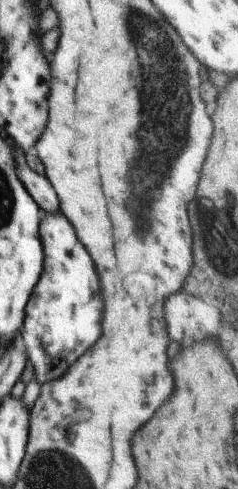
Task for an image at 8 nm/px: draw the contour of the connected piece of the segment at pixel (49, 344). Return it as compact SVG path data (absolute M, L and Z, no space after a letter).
M60 211L48 213L48 215L42 213L39 228L44 252L44 267L25 307L25 320L21 335L28 348L28 359L35 367L35 378L40 384L44 384L57 377L62 377L62 373L66 373L66 369L80 355L84 355L86 349L90 349L98 341L98 337L102 335L104 299L100 295L100 281L94 269L94 261L84 249L84 245L78 241L70 221L66 221L66 217Z

